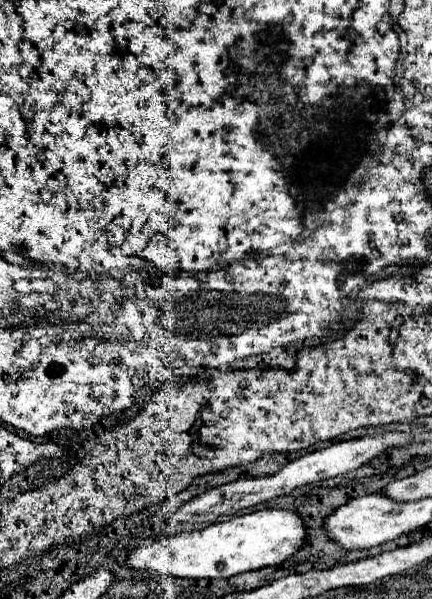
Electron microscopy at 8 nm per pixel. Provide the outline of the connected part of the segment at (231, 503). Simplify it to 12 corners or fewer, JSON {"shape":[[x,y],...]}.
{"shape":[[402,432],[334,442],[272,476],[216,486],[168,516],[214,522],[358,470],[408,444]]}

